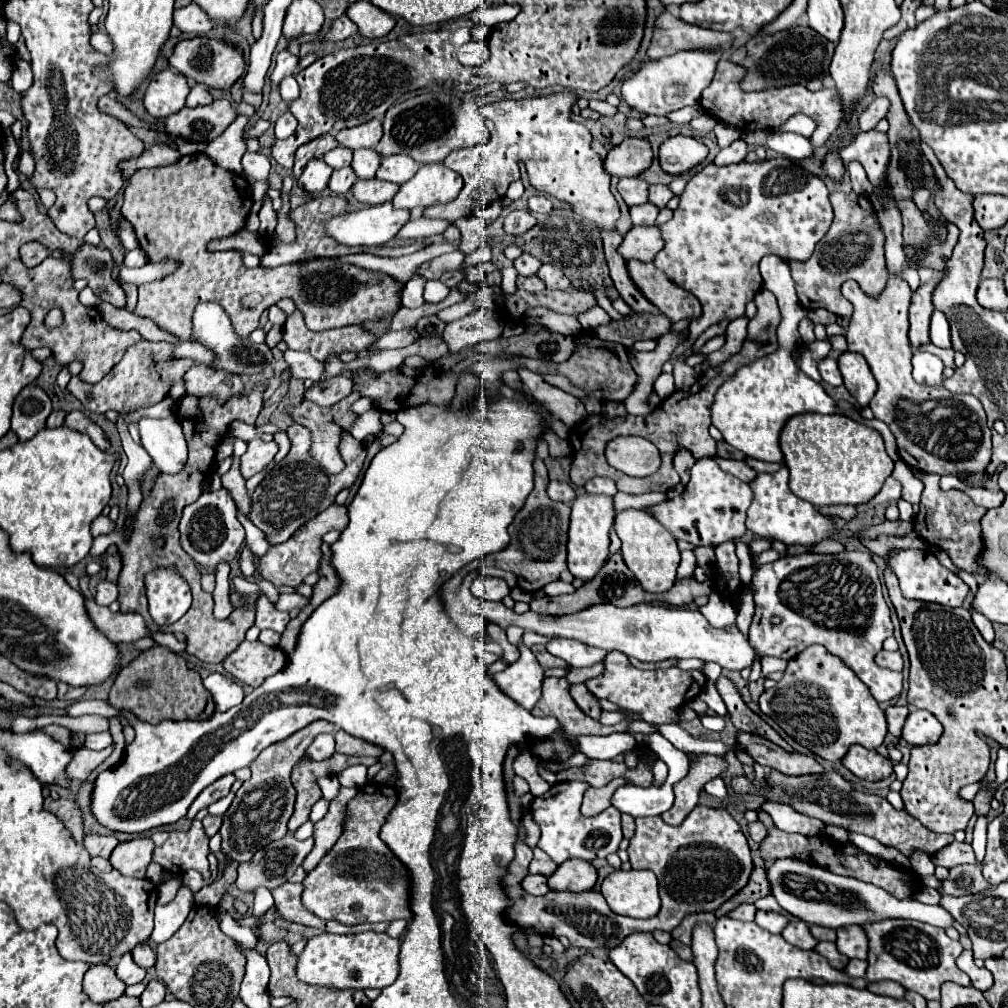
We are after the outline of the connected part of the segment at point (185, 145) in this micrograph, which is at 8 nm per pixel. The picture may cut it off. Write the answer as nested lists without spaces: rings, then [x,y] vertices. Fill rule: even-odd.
[[[177,139],[177,149],[183,153],[183,155],[189,155],[189,153],[197,153],[197,151],[203,151],[205,145],[203,143],[191,143],[191,141],[183,141],[183,139]]]

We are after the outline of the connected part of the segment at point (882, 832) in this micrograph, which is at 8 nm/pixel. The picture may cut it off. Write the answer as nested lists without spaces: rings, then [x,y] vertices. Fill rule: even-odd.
[[[779,771],[769,773],[769,789],[761,787],[759,783],[749,781],[747,777],[733,779],[733,789],[737,793],[761,793],[769,801],[781,801],[789,803],[795,811],[821,819],[823,823],[845,827],[847,831],[869,835],[885,845],[897,847],[903,855],[909,855],[911,849],[921,849],[927,855],[933,855],[935,851],[943,849],[945,845],[953,843],[953,835],[939,835],[935,831],[927,831],[915,817],[911,817],[907,811],[897,811],[891,807],[891,803],[883,797],[865,795],[849,787],[849,783],[835,771],[823,771],[821,775],[801,775],[801,777],[789,777]]]

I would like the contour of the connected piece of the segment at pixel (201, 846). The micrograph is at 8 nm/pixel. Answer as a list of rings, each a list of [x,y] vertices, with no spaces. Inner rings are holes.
[[[193,821],[189,831],[157,831],[151,835],[155,849],[153,861],[169,873],[183,873],[185,869],[199,870],[208,878],[209,837],[201,821]]]

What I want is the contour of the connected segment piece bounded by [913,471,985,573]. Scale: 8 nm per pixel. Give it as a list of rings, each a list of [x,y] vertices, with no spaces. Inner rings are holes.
[[[915,471],[915,475],[925,483],[925,491],[923,491],[923,497],[921,497],[921,503],[919,503],[919,513],[913,519],[915,531],[929,545],[935,545],[935,547],[943,549],[957,567],[973,571],[973,573],[985,573],[985,571],[979,571],[979,567],[975,563],[975,559],[977,559],[977,555],[981,553],[981,547],[983,547],[979,521],[981,521],[985,509],[975,505],[959,489],[943,491],[939,487],[939,475],[929,475],[929,473],[919,473],[919,471]]]

